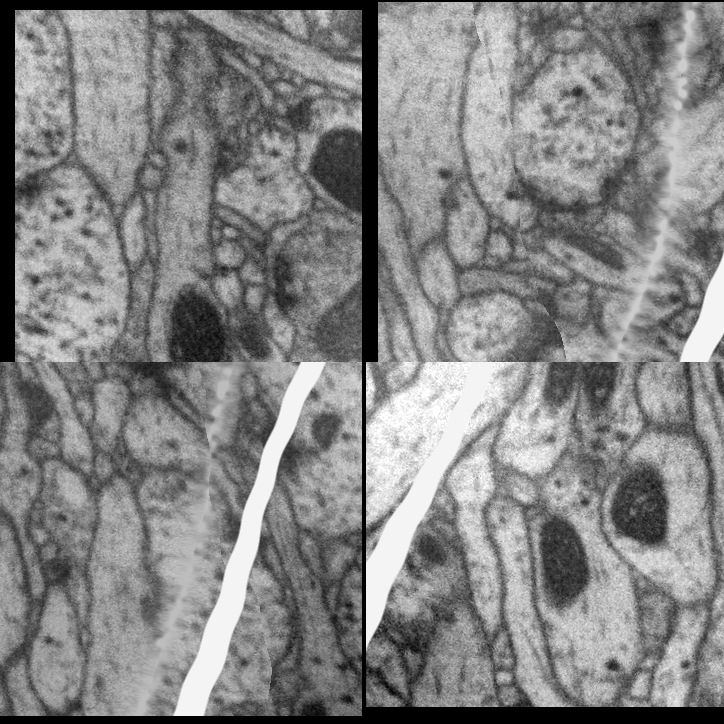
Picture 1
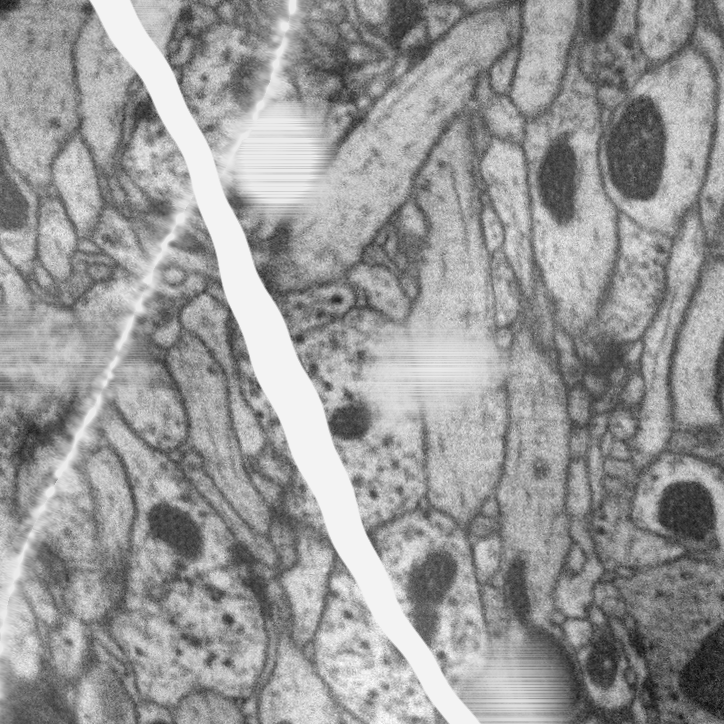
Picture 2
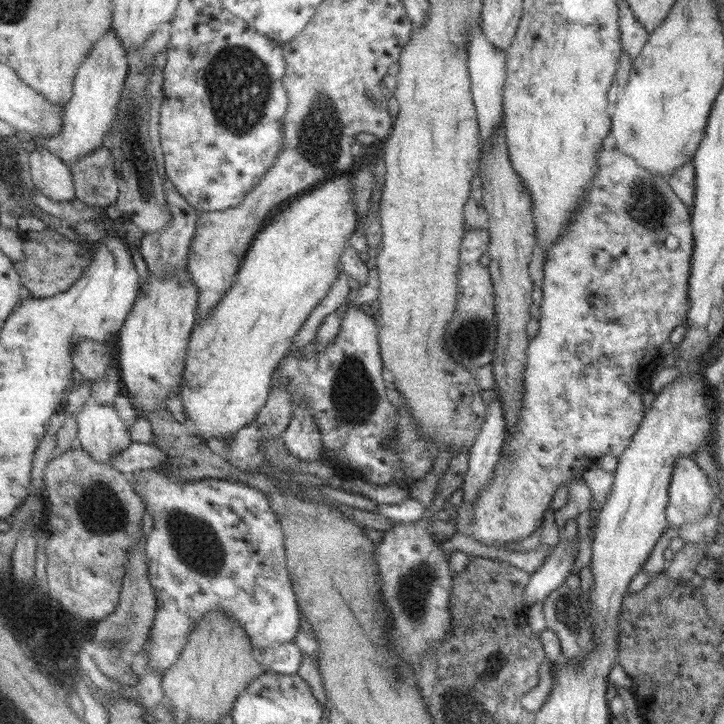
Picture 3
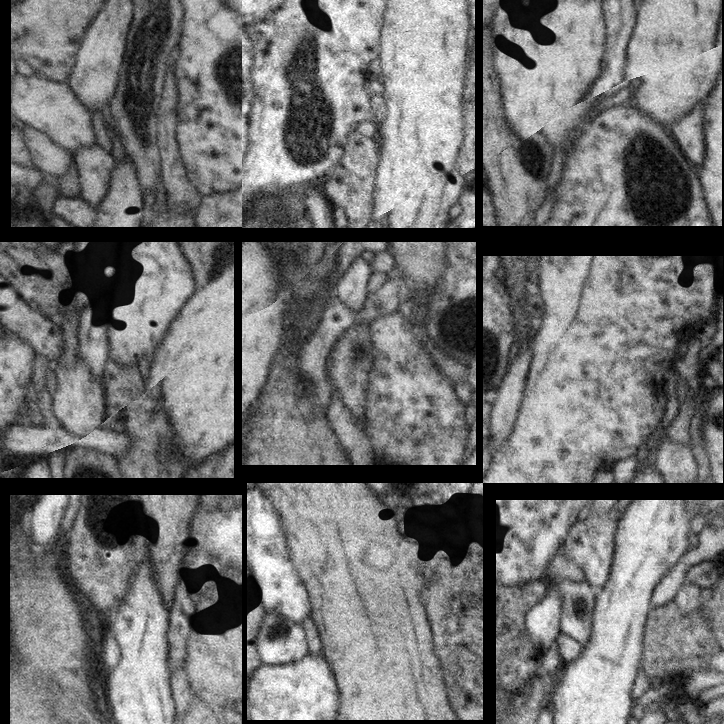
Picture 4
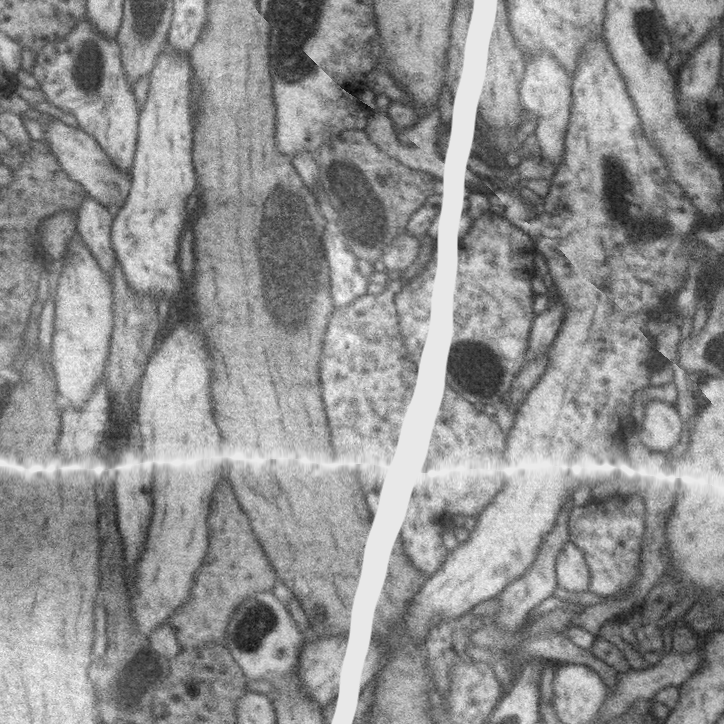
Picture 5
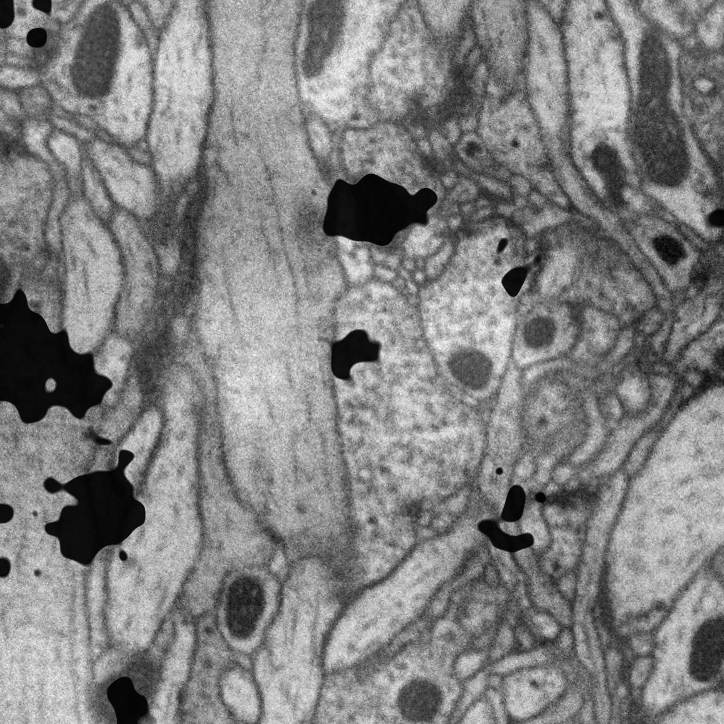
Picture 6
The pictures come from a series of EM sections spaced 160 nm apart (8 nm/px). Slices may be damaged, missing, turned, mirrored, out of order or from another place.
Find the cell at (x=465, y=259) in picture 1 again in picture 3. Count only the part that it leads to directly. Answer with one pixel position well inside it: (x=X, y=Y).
(x=98, y=84)

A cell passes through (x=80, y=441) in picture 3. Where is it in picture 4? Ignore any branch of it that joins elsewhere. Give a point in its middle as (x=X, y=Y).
(x=79, y=401)

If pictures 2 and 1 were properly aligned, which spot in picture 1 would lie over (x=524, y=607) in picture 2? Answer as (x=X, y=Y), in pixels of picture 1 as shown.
(x=172, y=251)

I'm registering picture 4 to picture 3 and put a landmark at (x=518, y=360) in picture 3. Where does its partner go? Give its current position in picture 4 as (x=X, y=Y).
(x=525, y=369)

